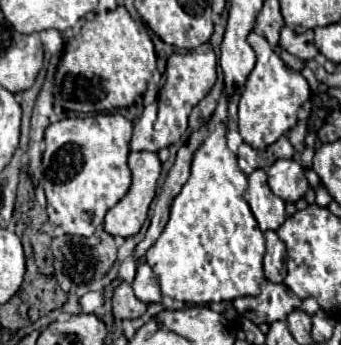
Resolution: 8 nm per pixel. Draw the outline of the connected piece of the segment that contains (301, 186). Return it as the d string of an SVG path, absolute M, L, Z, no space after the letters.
M277 159L269 171L269 187L283 201L297 201L305 195L309 183L305 169L297 159Z

